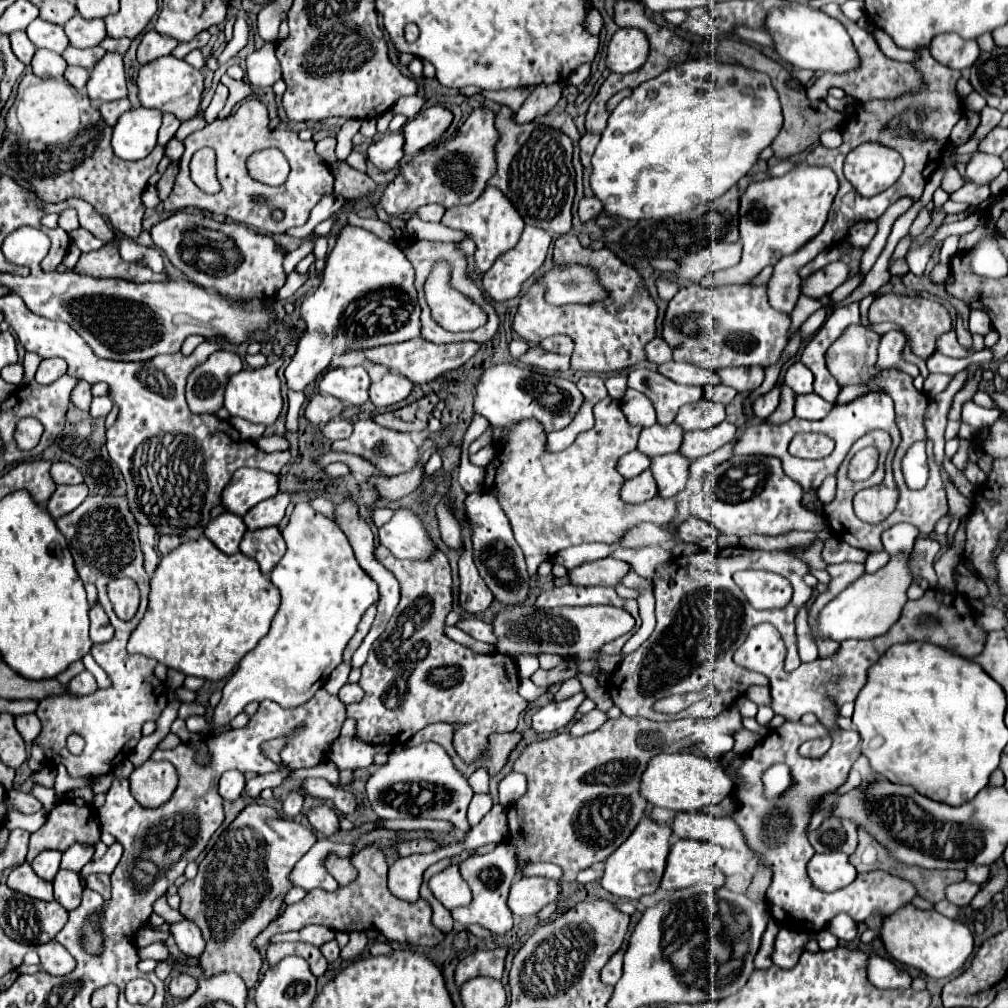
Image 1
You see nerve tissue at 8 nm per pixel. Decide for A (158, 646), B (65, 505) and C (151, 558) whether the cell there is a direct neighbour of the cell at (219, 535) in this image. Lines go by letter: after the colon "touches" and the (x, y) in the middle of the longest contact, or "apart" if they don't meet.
A: touches (218, 547)
B: apart
C: apart

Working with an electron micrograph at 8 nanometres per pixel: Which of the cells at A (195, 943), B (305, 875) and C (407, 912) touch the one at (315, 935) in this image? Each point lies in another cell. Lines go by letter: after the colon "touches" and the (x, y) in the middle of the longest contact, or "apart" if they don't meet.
A: apart
B: apart
C: touches (303, 927)

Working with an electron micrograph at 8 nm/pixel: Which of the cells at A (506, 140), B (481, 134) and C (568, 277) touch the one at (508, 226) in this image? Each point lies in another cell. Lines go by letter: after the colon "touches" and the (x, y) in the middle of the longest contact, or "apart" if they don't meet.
A: touches (510, 202)
B: touches (468, 203)
C: apart

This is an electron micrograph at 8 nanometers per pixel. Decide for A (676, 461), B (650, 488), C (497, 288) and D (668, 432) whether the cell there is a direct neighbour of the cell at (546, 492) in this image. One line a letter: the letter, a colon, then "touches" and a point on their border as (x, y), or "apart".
A: touches (665, 497)
B: touches (632, 502)
C: apart
D: touches (638, 438)

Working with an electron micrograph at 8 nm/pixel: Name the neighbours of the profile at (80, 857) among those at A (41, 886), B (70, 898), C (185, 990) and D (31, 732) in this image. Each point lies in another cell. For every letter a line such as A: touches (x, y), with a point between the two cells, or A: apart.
A: apart
B: touches (69, 869)
C: apart
D: apart

